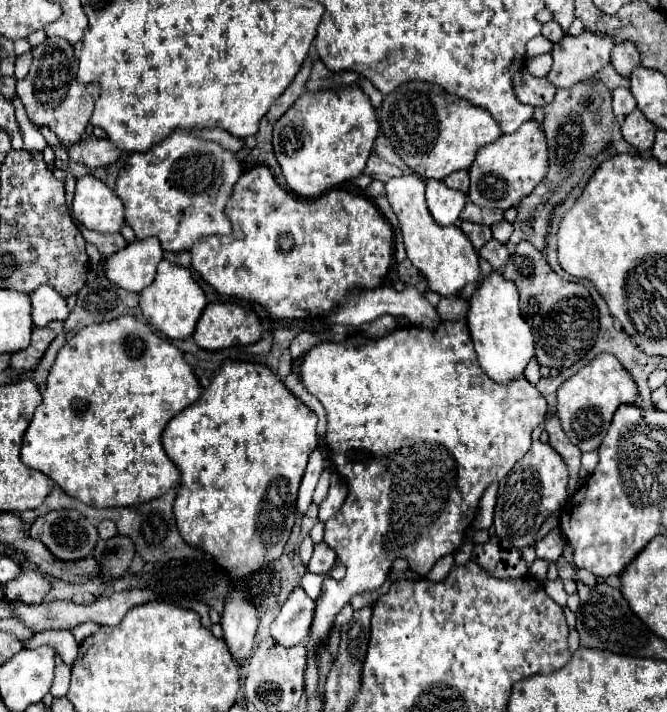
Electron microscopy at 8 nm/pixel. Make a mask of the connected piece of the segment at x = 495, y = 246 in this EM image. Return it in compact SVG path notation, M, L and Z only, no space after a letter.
M488 241L480 251L480 257L482 259L486 259L496 271L502 271L502 267L504 267L504 263L508 261L508 257L510 257L510 253L508 253L508 249L506 249L506 245L504 243L500 243L500 241Z

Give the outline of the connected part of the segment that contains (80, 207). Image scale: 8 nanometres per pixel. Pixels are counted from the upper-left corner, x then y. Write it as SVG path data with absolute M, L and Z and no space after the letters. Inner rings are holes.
M86 175L76 181L72 203L74 217L92 231L118 233L124 225L124 203L116 191L100 179Z

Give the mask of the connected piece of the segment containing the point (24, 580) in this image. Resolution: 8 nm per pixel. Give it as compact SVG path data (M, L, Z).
M26 569L26 573L20 573L18 577L2 585L4 601L10 601L10 603L18 601L24 605L42 603L48 591L50 591L50 583L32 569Z

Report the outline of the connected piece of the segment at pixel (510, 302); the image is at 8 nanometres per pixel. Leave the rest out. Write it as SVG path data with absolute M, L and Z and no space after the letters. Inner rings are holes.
M500 273L486 277L470 299L466 321L478 353L478 361L492 381L506 385L524 377L526 365L534 359L534 335L530 325L520 315L518 289L514 289L512 281L506 281Z

